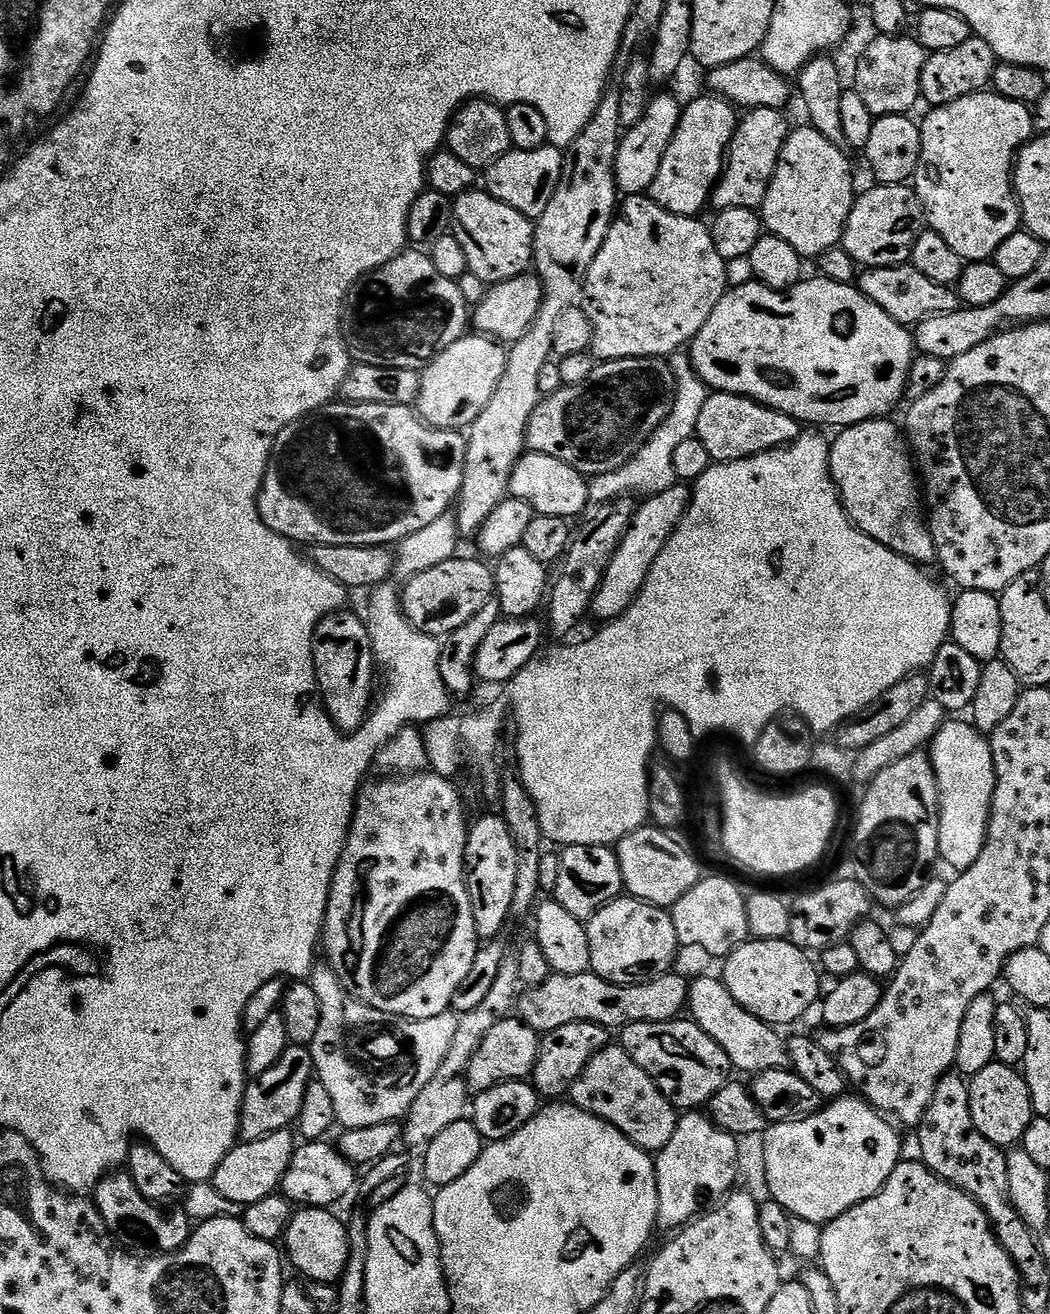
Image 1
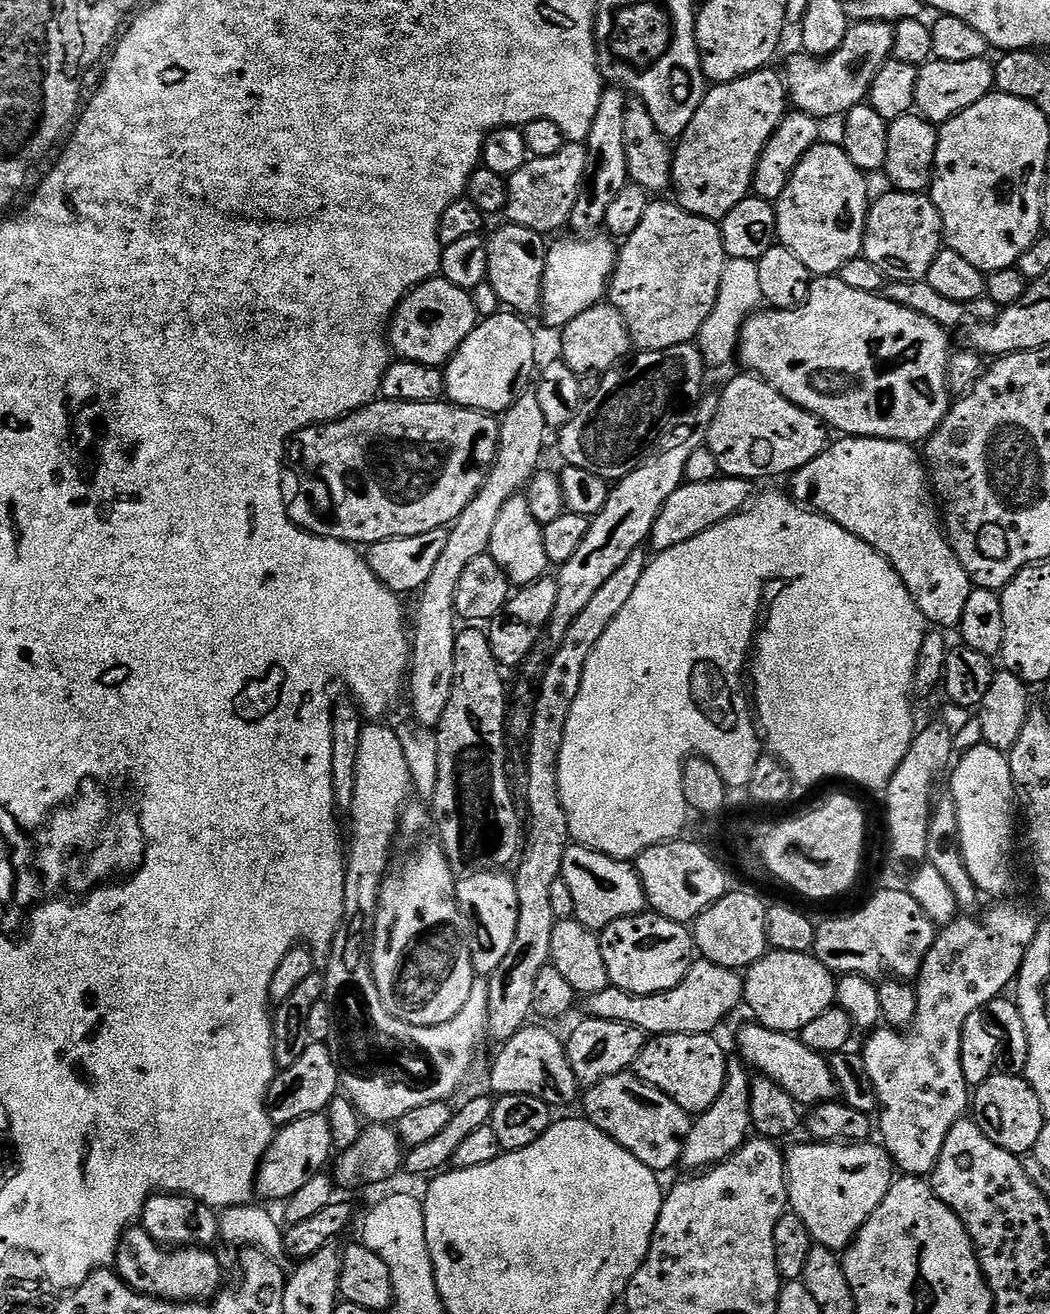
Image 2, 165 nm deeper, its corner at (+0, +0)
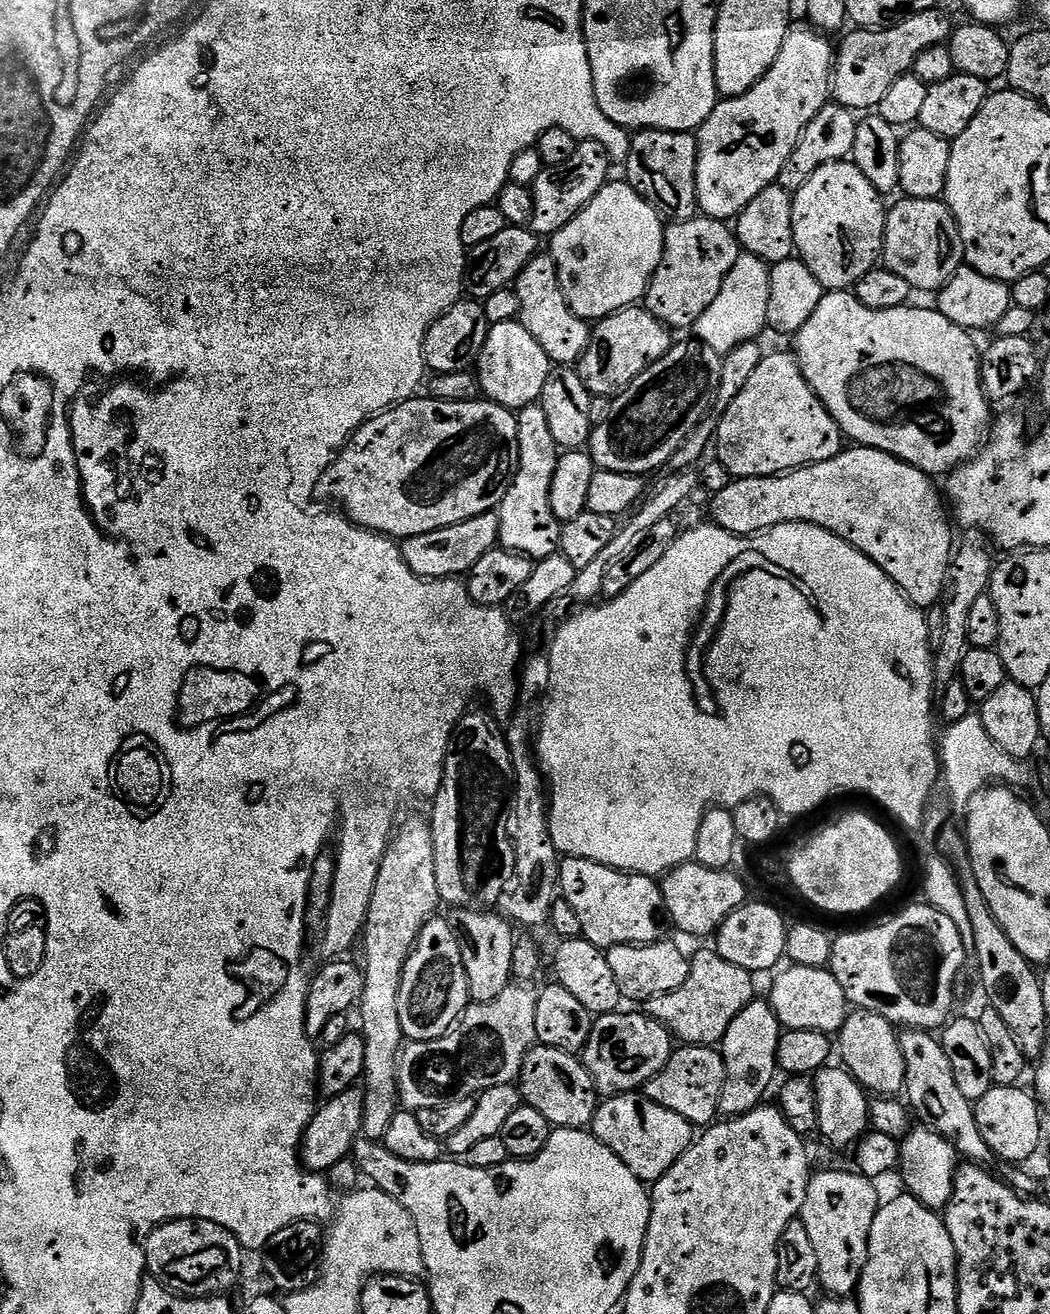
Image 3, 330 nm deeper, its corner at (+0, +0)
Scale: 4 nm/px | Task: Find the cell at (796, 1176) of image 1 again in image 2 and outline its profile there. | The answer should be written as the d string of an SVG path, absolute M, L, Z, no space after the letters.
M807 1142L787 1149L788 1203L823 1248L847 1249L860 1228L886 1198L894 1179L888 1151L873 1142Z

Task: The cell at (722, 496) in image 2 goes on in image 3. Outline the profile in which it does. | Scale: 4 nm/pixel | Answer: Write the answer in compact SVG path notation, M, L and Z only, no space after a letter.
M863 446L849 449L849 452L848 449L841 450L826 462L818 462L807 468L793 468L791 472L779 476L742 476L733 479L726 490L711 497L711 519L716 527L732 536L755 536L779 524L813 524L822 530L830 530L830 534L850 542L854 550L873 560L900 587L911 604L921 610L939 605L946 592L948 564L952 560L954 544L950 512L945 501L936 497L933 477L882 450Z

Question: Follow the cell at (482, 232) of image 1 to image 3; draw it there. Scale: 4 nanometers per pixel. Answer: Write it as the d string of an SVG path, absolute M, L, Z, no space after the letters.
M537 254L533 257L515 279L514 289L520 303L520 324L534 334L538 346L546 350L548 359L556 366L575 365L592 337L592 328L589 321L570 310L551 255Z

